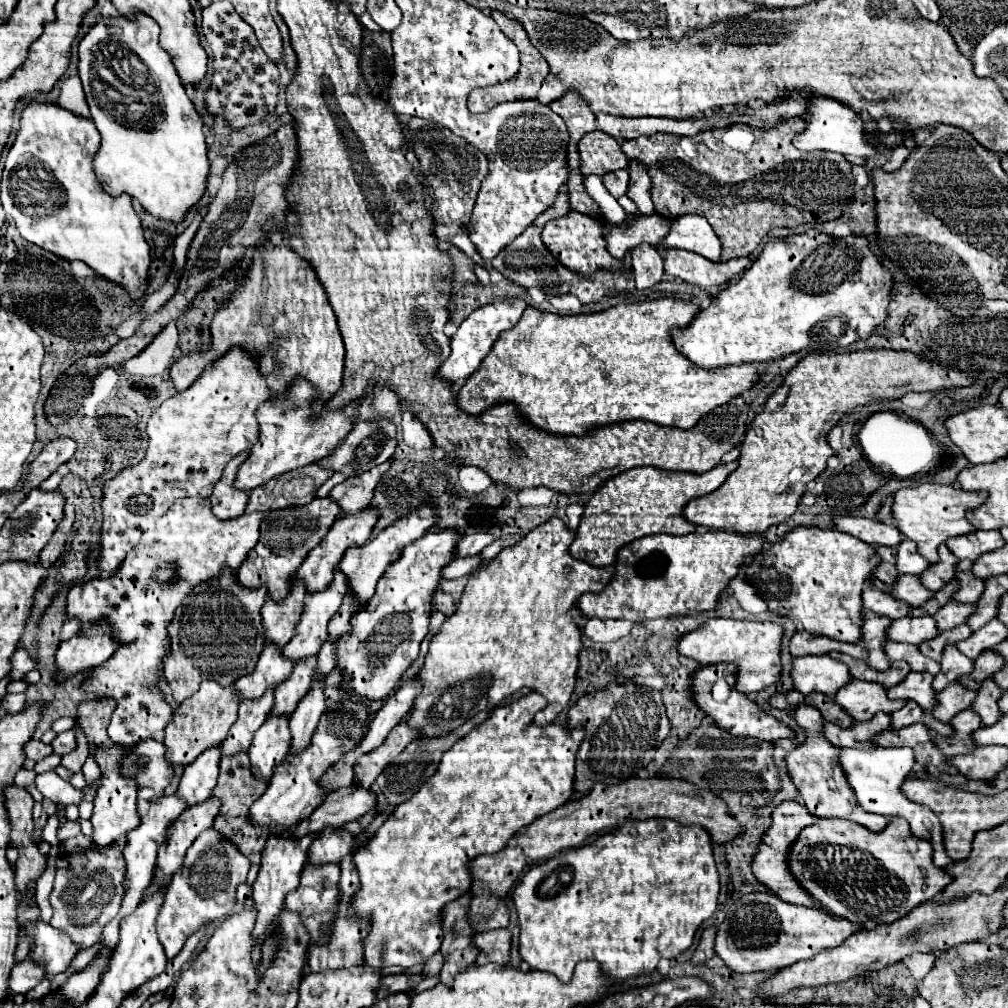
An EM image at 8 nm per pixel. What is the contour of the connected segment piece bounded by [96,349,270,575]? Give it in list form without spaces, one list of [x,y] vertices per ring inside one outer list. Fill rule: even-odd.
[[[230,349],[210,369],[206,369],[192,387],[188,387],[182,393],[176,393],[158,407],[158,411],[150,417],[146,427],[148,449],[142,461],[138,465],[120,469],[120,473],[114,479],[106,481],[102,487],[102,527],[96,561],[96,567],[102,575],[112,575],[118,569],[126,553],[140,541],[142,533],[152,529],[156,519],[162,517],[176,499],[180,497],[206,499],[212,495],[212,487],[220,479],[224,465],[232,461],[232,457],[248,451],[256,443],[258,439],[256,409],[268,397],[270,395],[266,381],[258,373],[258,367],[252,361],[252,357],[242,349]]]

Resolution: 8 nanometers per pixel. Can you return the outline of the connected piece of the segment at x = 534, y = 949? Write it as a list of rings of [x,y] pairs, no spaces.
[[[669,818],[635,820],[604,833],[594,843],[568,849],[532,867],[524,875],[522,883],[512,893],[520,925],[518,951],[530,969],[550,971],[564,983],[572,979],[576,963],[590,959],[600,963],[608,981],[624,983],[652,973],[662,957],[674,959],[686,951],[694,943],[698,927],[714,915],[718,907],[718,889],[718,871],[706,829],[694,825],[686,827]]]

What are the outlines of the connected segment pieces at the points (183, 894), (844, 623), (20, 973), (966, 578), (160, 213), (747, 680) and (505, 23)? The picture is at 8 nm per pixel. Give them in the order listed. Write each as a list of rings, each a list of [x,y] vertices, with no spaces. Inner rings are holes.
[[[206,829],[198,835],[192,847],[186,853],[186,861],[182,869],[178,869],[172,877],[164,893],[164,903],[158,911],[156,931],[160,943],[166,945],[166,957],[172,959],[184,947],[188,935],[200,929],[202,921],[222,919],[234,909],[234,893],[240,883],[246,881],[250,863],[248,859],[224,837],[220,837],[214,829]]]
[[[796,527],[784,535],[784,541],[774,543],[768,551],[758,553],[744,569],[744,581],[756,589],[776,615],[790,617],[800,629],[832,639],[860,639],[862,621],[862,591],[868,585],[874,567],[880,563],[874,547],[838,529]]]
[[[22,961],[20,965],[14,965],[12,967],[12,973],[10,973],[10,989],[14,993],[26,993],[30,991],[32,987],[36,987],[42,979],[44,979],[46,971],[42,965],[34,963],[34,961]]]
[[[958,561],[956,563],[956,577],[954,579],[958,583],[958,591],[952,595],[952,599],[958,603],[974,603],[982,595],[984,583],[970,573],[970,567],[972,567],[972,561]]]
[[[134,13],[134,19],[120,15],[98,21],[80,41],[78,75],[82,79],[92,119],[102,135],[100,149],[94,157],[94,171],[104,191],[114,197],[128,193],[154,217],[180,223],[188,207],[192,207],[206,189],[208,157],[202,119],[186,95],[172,59],[164,49],[160,49],[158,33],[160,29],[156,21],[146,13]]]
[[[708,619],[698,629],[684,633],[676,651],[684,657],[698,661],[700,665],[714,663],[734,663],[736,665],[736,689],[742,693],[762,691],[764,687],[776,683],[780,675],[780,637],[782,627],[778,623],[754,623],[754,621],[734,621],[734,619]]]
[[[492,11],[490,17],[492,17],[492,19],[496,21],[496,25],[504,31],[504,35],[510,37],[510,39],[516,43],[516,47],[518,47],[518,45],[530,45],[528,35],[524,33],[524,25],[520,25],[520,23],[514,21],[514,19],[508,19],[502,11]]]

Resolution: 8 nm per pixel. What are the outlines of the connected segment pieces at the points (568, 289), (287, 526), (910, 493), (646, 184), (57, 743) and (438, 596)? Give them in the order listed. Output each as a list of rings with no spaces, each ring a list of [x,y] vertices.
[[[560,189],[560,193],[556,195],[556,201],[554,205],[550,205],[542,217],[538,217],[520,237],[516,237],[516,241],[512,241],[512,245],[504,247],[498,257],[494,259],[492,263],[492,269],[504,273],[504,277],[510,277],[514,283],[518,283],[520,287],[524,289],[532,289],[532,287],[538,287],[544,291],[546,299],[550,297],[556,297],[556,295],[576,295],[580,299],[580,303],[590,303],[590,301],[600,301],[602,297],[608,297],[608,295],[614,295],[616,291],[622,293],[622,291],[634,291],[635,281],[630,275],[614,275],[614,273],[596,273],[594,277],[590,279],[584,279],[576,273],[570,273],[566,267],[562,267],[544,247],[544,243],[540,241],[540,233],[542,233],[542,227],[550,221],[550,219],[558,219],[562,215],[566,215],[570,209],[568,205],[568,193],[566,189]]]
[[[314,497],[304,507],[292,507],[292,509],[280,509],[272,511],[268,517],[264,517],[260,525],[260,541],[258,545],[248,553],[246,561],[238,569],[236,577],[240,585],[248,589],[266,587],[268,597],[272,601],[282,601],[292,585],[292,577],[296,575],[296,569],[302,565],[304,557],[324,539],[332,523],[340,517],[340,509],[330,499],[318,499]]]
[[[922,483],[918,487],[904,487],[894,493],[892,503],[892,517],[896,519],[896,527],[900,533],[916,543],[920,555],[926,557],[930,563],[938,561],[936,547],[944,543],[948,537],[966,535],[974,531],[974,527],[966,521],[966,511],[982,505],[986,493],[970,493],[962,491],[952,485],[938,485],[938,483]]]
[[[630,163],[628,171],[630,171],[630,185],[628,185],[626,195],[636,203],[638,211],[642,215],[656,213],[654,205],[652,205],[652,199],[648,195],[648,191],[650,191],[650,177],[646,173],[646,167],[640,165],[640,163]]]
[[[74,731],[58,733],[56,739],[52,741],[52,749],[54,749],[54,753],[58,753],[58,755],[66,755],[66,753],[74,751],[74,749],[76,749],[76,737],[74,737]]]
[[[436,591],[432,595],[432,607],[436,611],[442,611],[444,615],[452,615],[454,609],[456,609],[456,603],[452,601],[452,597],[448,593],[442,593],[442,591]]]

